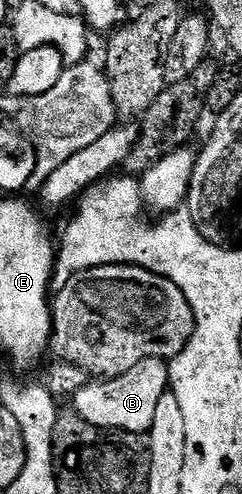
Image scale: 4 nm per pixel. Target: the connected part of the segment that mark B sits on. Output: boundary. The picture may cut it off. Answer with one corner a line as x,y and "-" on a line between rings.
148,359
139,361
135,369
127,369
127,373
123,373
118,379
102,378
100,381
90,381
71,396
72,410
83,421
96,427
138,431
155,419
159,397
163,397
167,390
170,390
169,363
164,359

